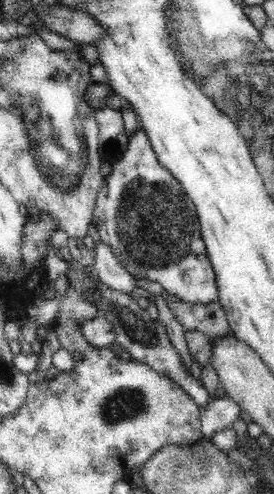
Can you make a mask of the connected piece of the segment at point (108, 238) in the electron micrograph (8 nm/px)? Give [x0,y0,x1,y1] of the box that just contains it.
[92,128,218,304]

